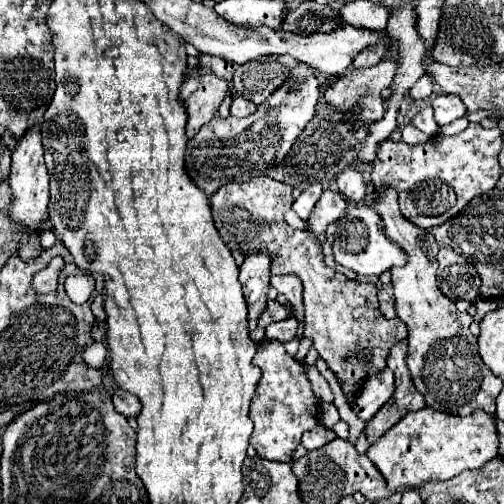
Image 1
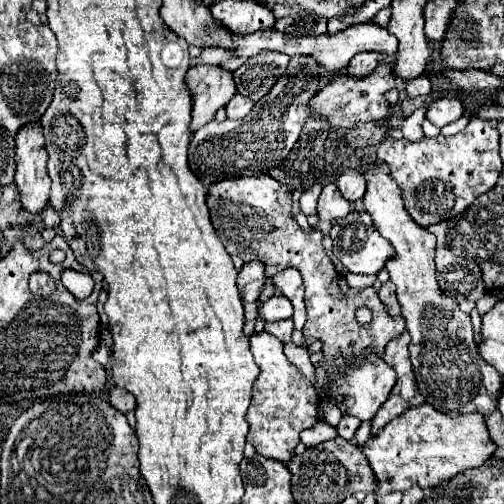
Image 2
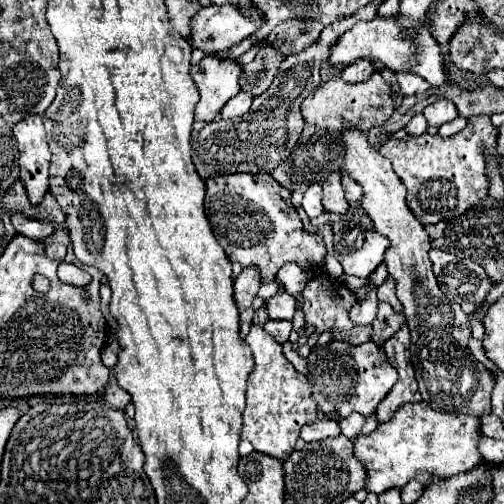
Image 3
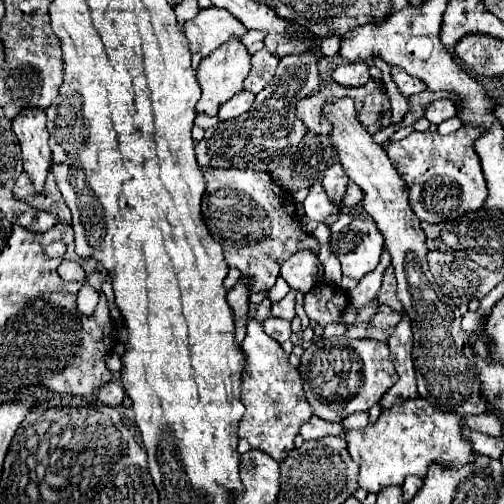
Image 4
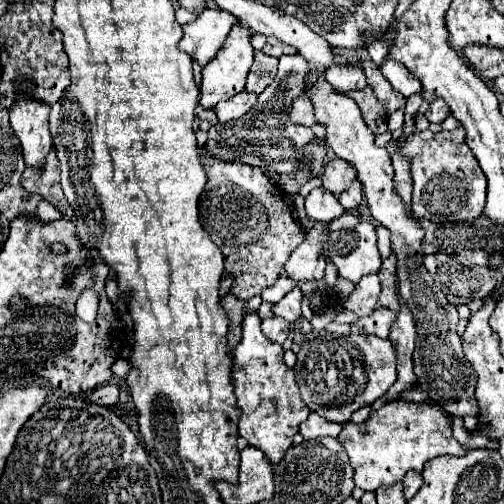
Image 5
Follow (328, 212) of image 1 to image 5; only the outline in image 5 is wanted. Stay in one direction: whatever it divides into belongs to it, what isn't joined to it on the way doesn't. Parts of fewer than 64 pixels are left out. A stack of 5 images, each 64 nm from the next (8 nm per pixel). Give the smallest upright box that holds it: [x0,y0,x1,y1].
[322,160,356,194]

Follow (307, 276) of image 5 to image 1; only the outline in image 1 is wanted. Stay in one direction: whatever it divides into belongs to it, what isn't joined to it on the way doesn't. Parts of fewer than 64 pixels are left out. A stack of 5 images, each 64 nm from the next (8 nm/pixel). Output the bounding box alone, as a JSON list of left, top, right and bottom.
[270,274,304,322]

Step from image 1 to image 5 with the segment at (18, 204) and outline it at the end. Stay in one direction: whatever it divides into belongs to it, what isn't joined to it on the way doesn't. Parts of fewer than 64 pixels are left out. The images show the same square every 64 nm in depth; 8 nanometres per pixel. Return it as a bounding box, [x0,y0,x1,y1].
[10,98,52,166]

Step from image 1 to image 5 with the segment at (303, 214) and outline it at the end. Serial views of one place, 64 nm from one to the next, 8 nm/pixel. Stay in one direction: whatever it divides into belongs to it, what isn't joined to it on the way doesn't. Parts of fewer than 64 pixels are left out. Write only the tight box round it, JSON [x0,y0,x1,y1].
[306,188,346,222]

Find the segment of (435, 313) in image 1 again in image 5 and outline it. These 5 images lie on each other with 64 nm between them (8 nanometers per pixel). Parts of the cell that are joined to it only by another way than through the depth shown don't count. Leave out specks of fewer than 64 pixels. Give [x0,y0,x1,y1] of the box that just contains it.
[306,80,478,418]

